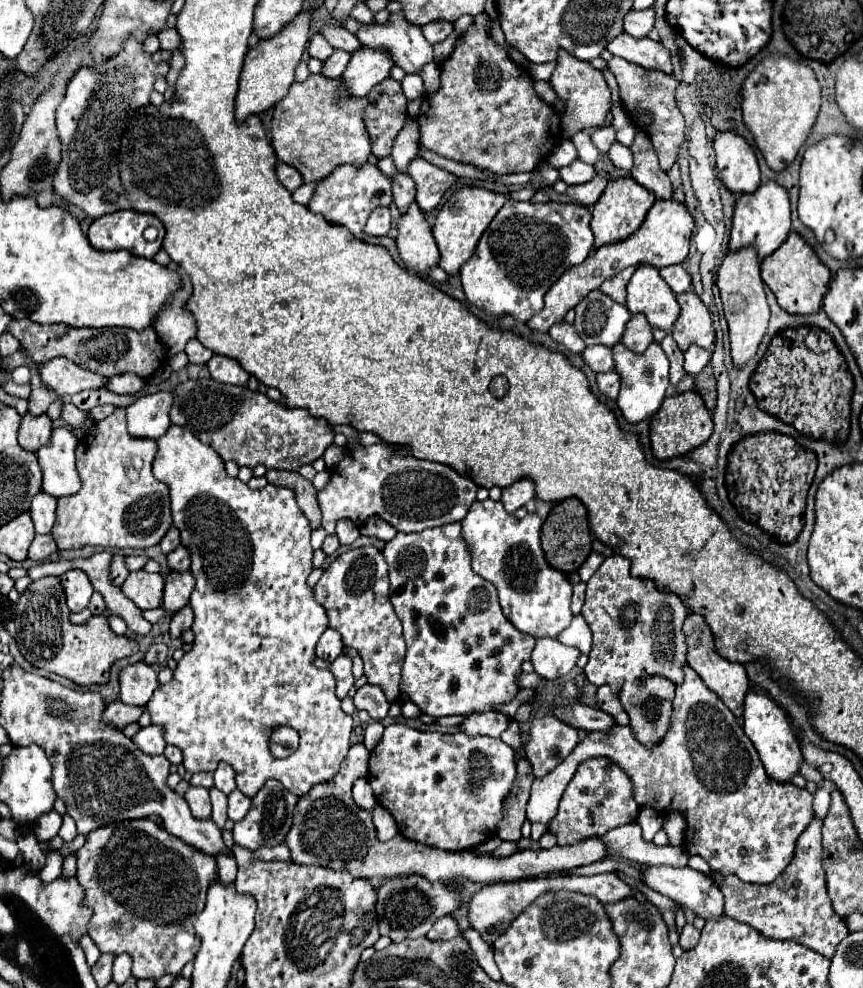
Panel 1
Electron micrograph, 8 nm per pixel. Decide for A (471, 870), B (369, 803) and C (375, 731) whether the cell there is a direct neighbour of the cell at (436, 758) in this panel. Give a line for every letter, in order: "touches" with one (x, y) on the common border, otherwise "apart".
A: touches (432, 845)
B: touches (372, 790)
C: touches (381, 737)

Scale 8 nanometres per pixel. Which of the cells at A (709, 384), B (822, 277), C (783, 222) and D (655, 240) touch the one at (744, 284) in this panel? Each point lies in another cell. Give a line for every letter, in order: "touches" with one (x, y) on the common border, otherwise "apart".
A: apart
B: touches (760, 273)
C: touches (747, 248)
D: apart

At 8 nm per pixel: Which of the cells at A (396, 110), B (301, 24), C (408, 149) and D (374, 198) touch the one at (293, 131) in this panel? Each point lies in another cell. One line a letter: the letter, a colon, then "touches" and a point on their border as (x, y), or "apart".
A: touches (365, 126)
B: touches (284, 95)
C: apart
D: touches (342, 165)

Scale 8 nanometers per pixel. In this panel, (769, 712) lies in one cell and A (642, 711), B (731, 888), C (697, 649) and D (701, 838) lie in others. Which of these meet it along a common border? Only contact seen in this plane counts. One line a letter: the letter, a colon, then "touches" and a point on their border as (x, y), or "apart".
A: apart
B: apart
C: touches (743, 701)
D: touches (758, 754)

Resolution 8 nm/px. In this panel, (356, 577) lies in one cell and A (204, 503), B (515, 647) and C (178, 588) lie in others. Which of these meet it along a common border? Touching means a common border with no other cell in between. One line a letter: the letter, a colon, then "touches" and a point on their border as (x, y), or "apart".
A: touches (321, 605)
B: touches (398, 620)
C: apart

